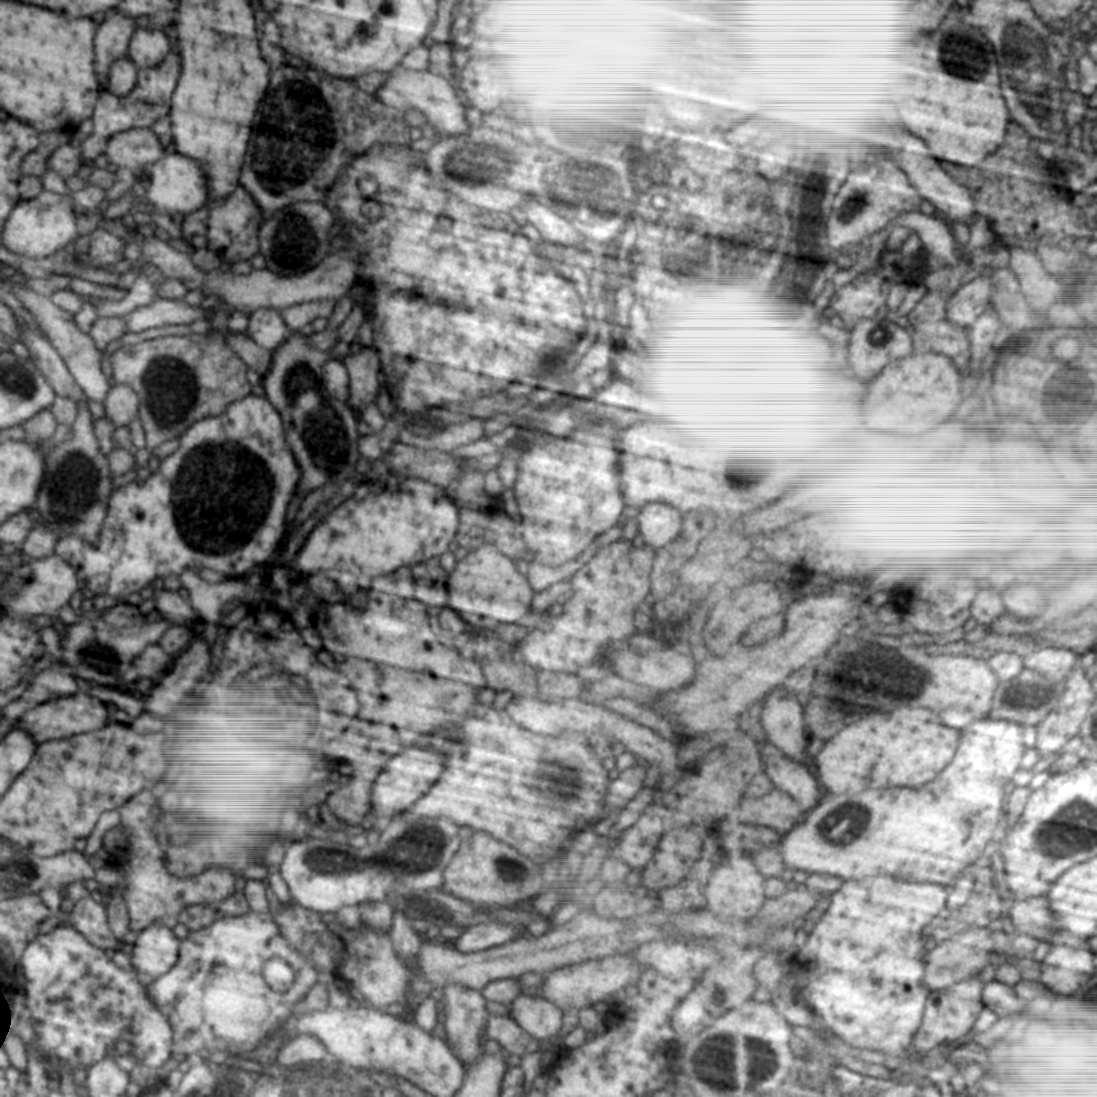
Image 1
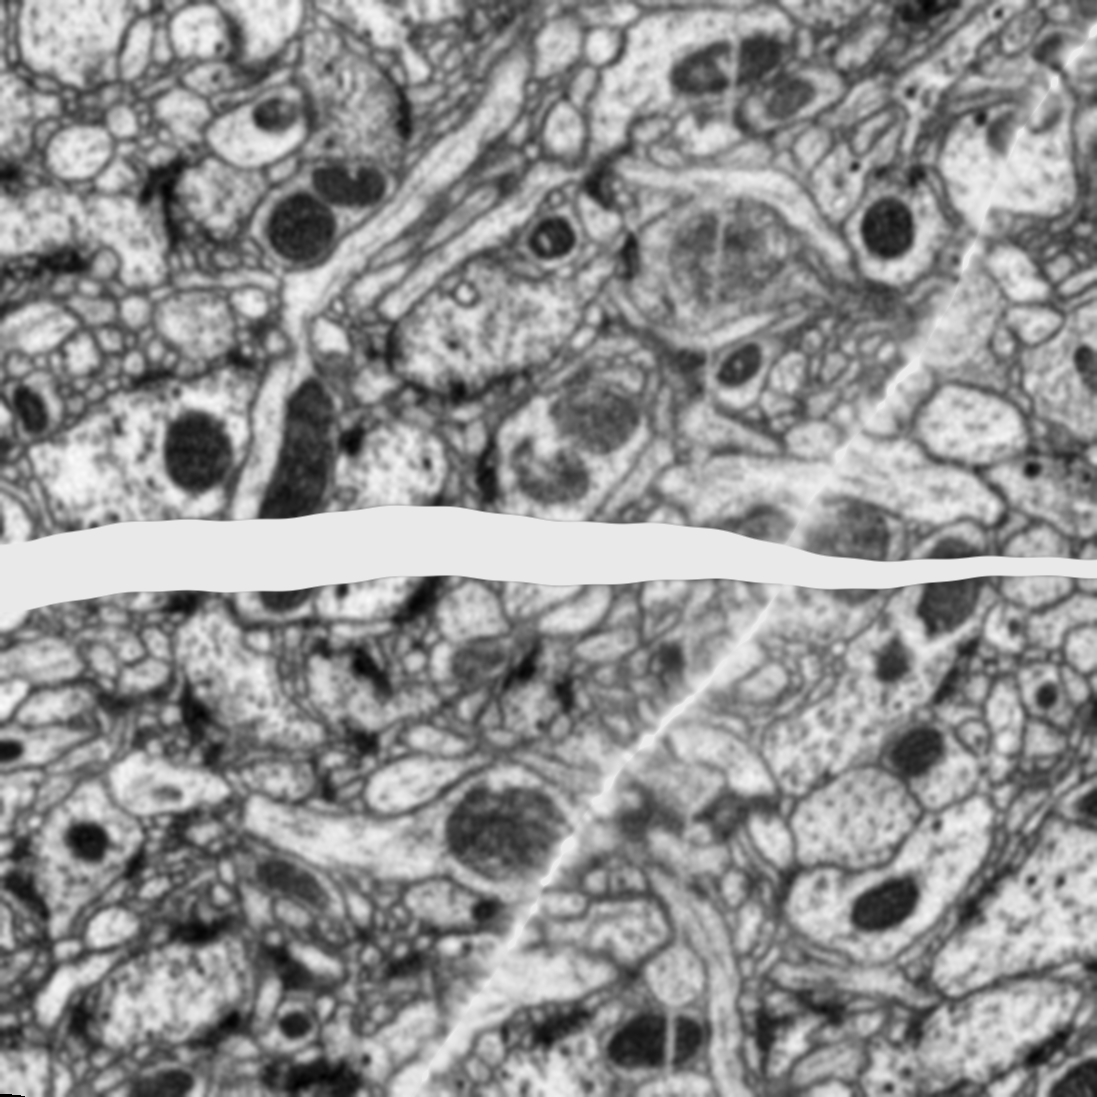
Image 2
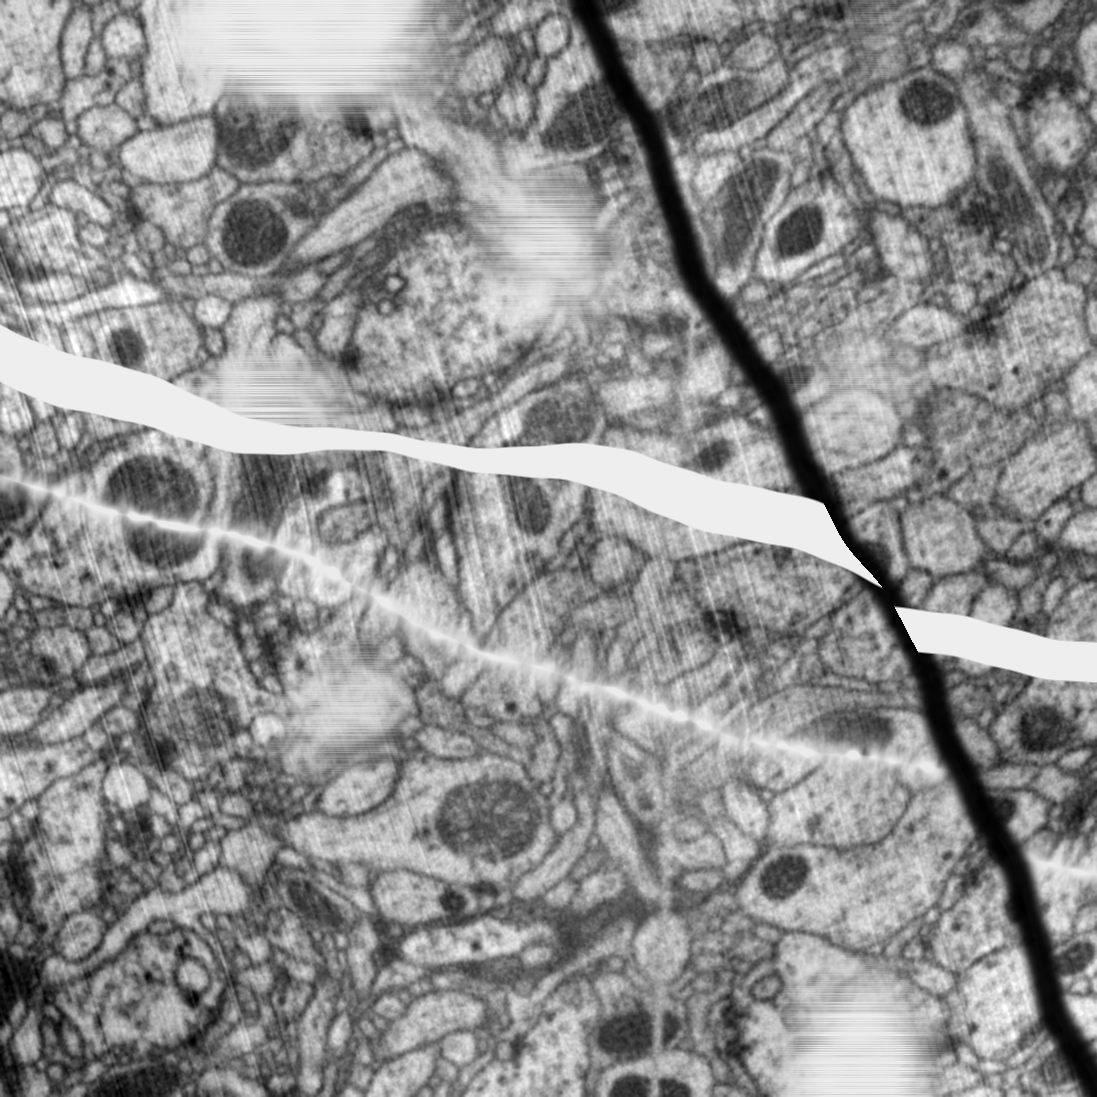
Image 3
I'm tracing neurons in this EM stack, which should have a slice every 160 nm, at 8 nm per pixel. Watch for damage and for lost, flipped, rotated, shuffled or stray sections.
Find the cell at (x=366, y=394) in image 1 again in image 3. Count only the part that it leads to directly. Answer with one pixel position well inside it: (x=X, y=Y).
(x=338, y=314)

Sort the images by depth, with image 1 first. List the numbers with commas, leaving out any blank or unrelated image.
1, 3, 2

